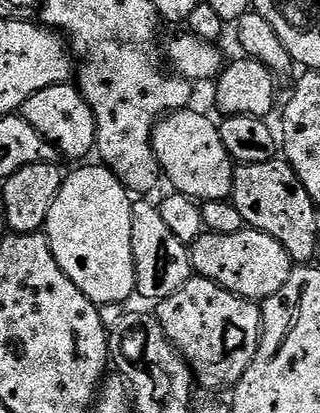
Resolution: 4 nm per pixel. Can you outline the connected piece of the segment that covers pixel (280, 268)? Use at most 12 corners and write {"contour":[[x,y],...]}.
{"contour":[[204,232],[196,274],[246,301],[268,301],[291,257],[267,233]]}

